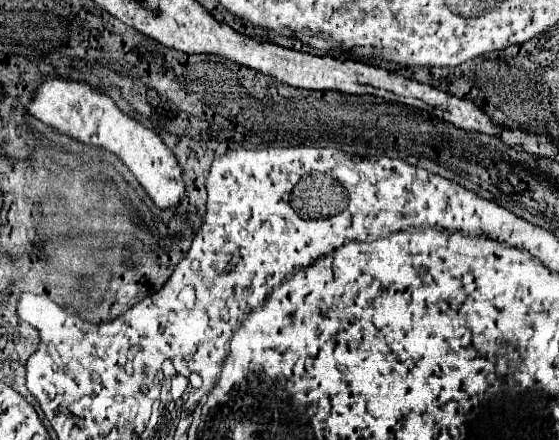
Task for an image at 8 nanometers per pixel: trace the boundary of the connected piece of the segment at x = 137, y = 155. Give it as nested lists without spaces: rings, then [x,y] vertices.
[[[62,79],[46,81],[36,91],[36,97],[28,103],[28,113],[56,131],[84,141],[90,147],[104,147],[116,153],[160,209],[178,205],[178,201],[184,197],[182,169],[178,167],[174,153],[164,143],[160,143],[156,133],[124,115],[112,99],[94,91],[90,85]]]

